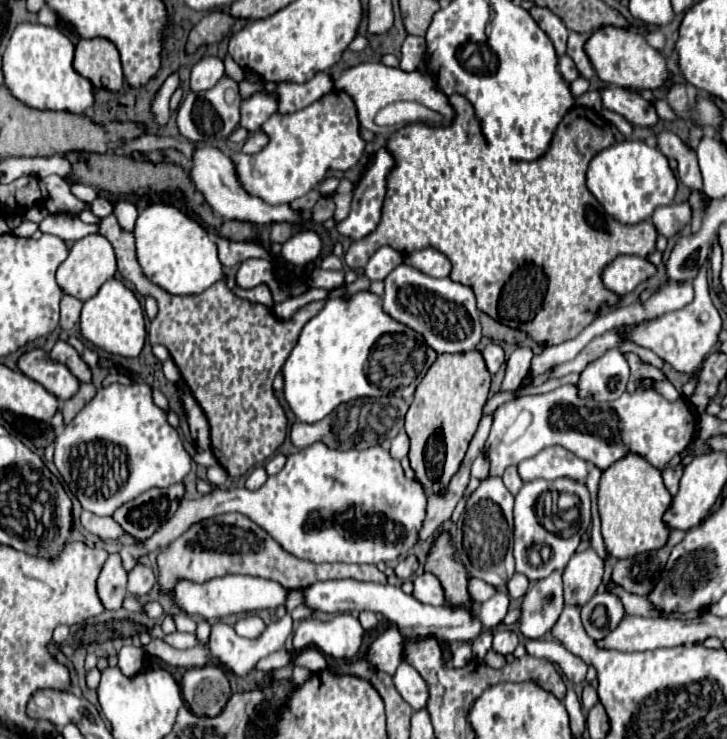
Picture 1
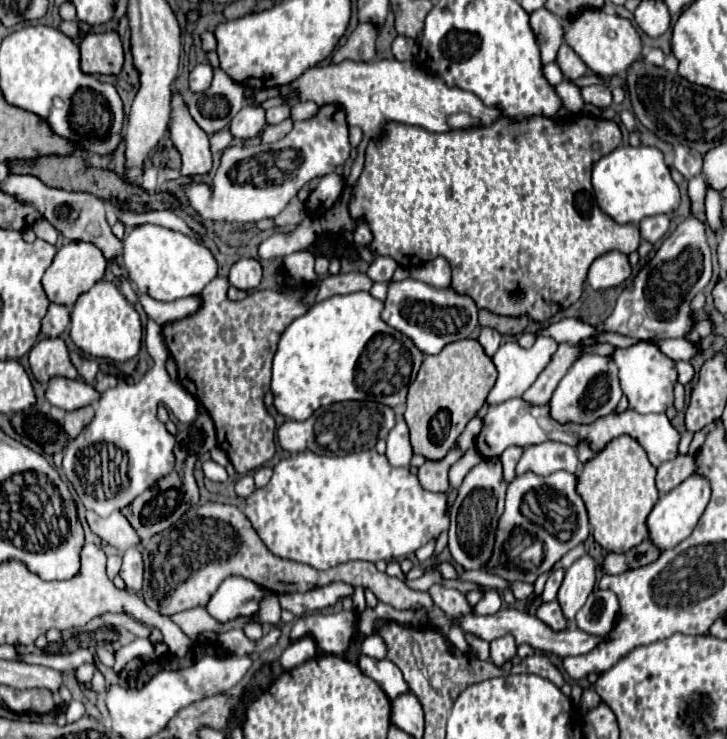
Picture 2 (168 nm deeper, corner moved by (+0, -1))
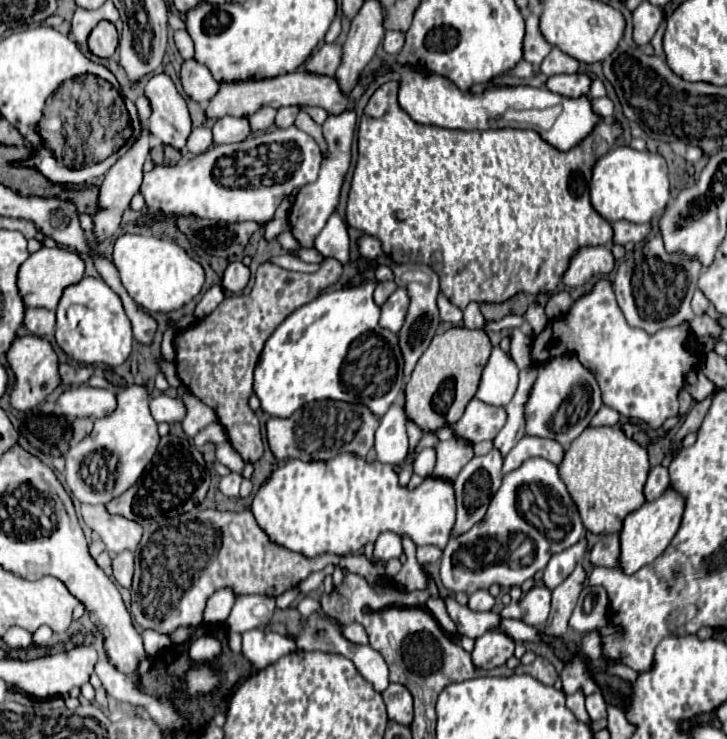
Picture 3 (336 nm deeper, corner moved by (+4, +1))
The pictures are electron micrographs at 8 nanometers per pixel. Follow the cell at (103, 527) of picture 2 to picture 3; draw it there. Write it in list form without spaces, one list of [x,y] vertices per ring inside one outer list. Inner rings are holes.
[[[81,504],[81,516],[85,524],[105,542],[109,554],[119,554],[123,550],[133,552],[141,542],[143,528],[123,516],[109,514],[103,504]]]

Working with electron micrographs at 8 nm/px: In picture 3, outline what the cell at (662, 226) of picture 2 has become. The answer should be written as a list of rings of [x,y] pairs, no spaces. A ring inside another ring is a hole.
[[[625,220],[611,222],[613,228],[613,244],[627,244],[627,242],[643,242],[649,234],[649,224],[631,224]]]

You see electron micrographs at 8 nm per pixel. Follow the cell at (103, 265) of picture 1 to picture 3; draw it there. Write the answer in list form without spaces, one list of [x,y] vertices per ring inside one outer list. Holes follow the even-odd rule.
[[[41,248],[35,254],[31,254],[23,266],[19,266],[19,296],[23,298],[25,308],[49,308],[55,310],[57,302],[61,298],[63,288],[67,288],[69,284],[75,284],[83,278],[83,270],[85,264],[79,258],[79,254],[67,252],[63,248]]]

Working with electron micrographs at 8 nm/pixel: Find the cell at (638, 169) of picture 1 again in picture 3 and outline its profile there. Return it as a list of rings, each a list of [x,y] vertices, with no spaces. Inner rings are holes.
[[[617,146],[597,160],[593,168],[593,180],[591,180],[591,204],[607,222],[615,222],[615,220],[627,220],[635,224],[649,222],[655,214],[663,212],[667,200],[669,200],[669,178],[667,178],[667,164],[663,156],[647,150],[639,152],[629,146]]]

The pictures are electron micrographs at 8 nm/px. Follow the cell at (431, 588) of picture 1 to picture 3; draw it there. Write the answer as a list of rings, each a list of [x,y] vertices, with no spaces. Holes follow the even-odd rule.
[[[445,598],[447,604],[447,612],[453,618],[453,622],[457,624],[457,632],[461,636],[469,636],[469,638],[479,638],[485,632],[499,628],[501,616],[495,612],[473,612],[467,606],[459,606],[453,598]]]

